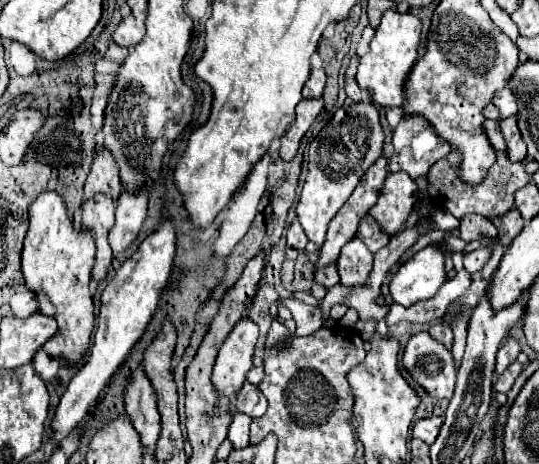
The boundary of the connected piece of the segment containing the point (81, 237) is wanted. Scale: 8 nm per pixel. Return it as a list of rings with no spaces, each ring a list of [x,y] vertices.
[[[56,192],[40,194],[30,206],[30,228],[24,238],[22,272],[30,290],[36,290],[40,312],[56,318],[58,332],[42,348],[66,368],[76,368],[94,330],[94,304],[90,296],[90,278],[94,268],[96,246],[88,232],[76,232],[74,222],[66,216],[62,198]]]

